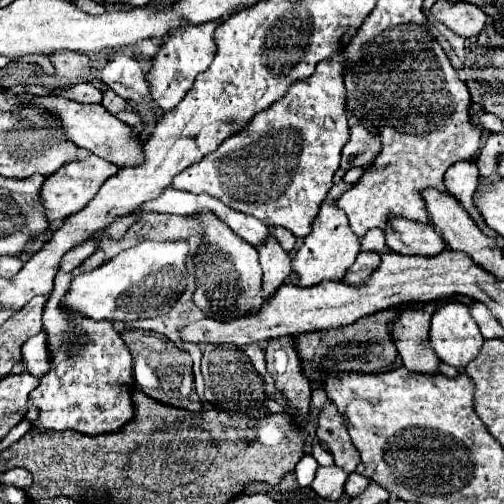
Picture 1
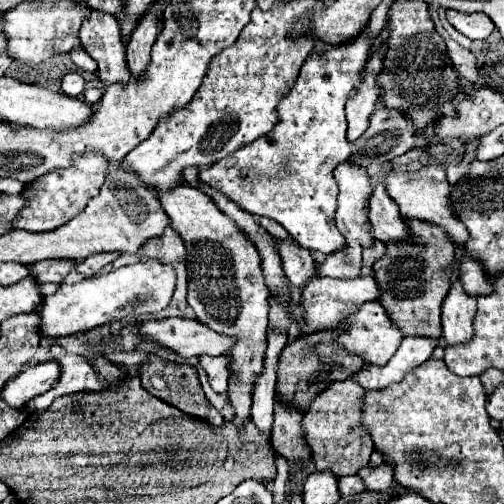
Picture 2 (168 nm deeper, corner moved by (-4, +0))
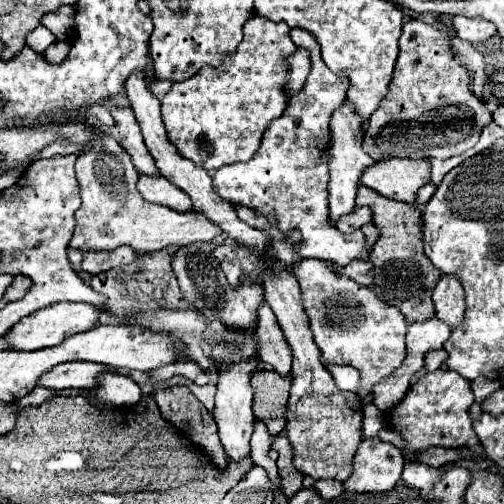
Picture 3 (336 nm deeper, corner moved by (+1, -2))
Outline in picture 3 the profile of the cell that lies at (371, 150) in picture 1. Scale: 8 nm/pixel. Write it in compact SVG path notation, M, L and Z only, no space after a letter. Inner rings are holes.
M421 19L403 25L401 53L387 97L371 115L363 135L363 151L375 161L391 157L449 159L471 149L479 133L493 121L491 111L469 89L469 73L451 51L451 37Z

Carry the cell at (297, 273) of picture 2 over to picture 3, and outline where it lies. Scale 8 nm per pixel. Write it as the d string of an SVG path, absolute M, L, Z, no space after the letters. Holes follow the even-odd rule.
M303 259L299 267L295 267L295 277L301 285L303 305L311 319L311 331L323 363L355 367L361 373L357 395L363 405L371 403L373 387L401 367L407 353L405 335L409 325L401 311L379 299L371 287L357 285L355 281L337 275L331 263L319 259Z

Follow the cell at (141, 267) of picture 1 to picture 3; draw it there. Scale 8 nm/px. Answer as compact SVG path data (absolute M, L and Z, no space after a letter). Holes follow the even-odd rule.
M55 303L53 307L39 309L33 315L21 319L5 335L5 341L7 341L7 347L13 351L37 351L37 349L45 349L45 347L55 347L55 345L63 343L67 337L95 327L95 323L99 321L99 315L101 315L101 311L97 311L95 307L91 307L87 303Z

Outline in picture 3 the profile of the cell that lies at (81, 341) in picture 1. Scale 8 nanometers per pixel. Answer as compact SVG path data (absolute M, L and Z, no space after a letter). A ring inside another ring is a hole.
M117 247L115 251L87 251L81 261L81 269L91 275L97 275L97 273L133 263L141 255L143 253L131 251L131 247Z

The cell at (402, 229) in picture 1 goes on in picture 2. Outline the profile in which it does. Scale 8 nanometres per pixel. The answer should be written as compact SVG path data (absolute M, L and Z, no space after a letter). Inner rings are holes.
M382 183L376 185L370 197L370 215L372 235L384 243L390 241L412 241L412 231L408 229L406 219L400 215L400 209L392 197L388 197Z

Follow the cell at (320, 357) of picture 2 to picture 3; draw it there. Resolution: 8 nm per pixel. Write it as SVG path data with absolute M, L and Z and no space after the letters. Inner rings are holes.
M255 371L251 375L253 385L253 413L255 419L267 425L267 431L275 437L285 429L285 409L289 399L291 375L281 379L275 371Z

